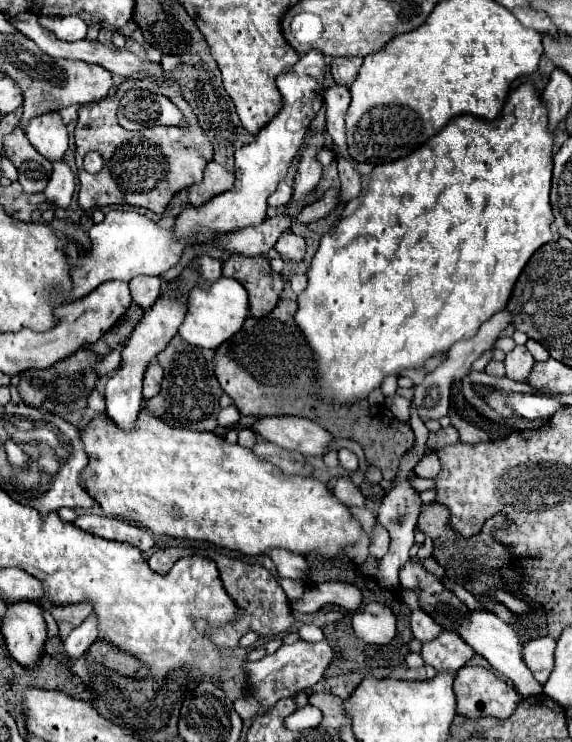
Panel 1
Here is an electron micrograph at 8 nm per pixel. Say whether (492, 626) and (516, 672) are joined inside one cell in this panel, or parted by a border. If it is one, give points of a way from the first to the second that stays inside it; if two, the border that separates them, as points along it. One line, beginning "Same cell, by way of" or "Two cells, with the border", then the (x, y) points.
Same cell, by way of (497, 652)

